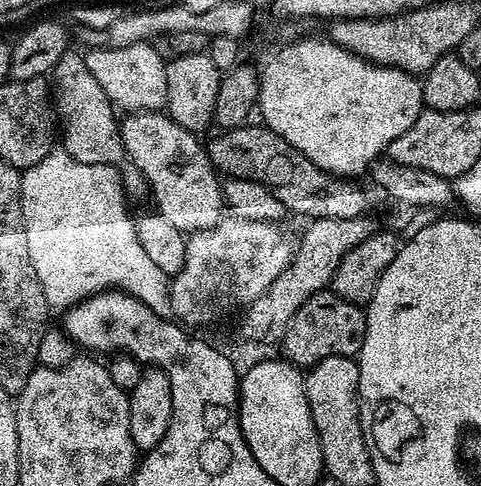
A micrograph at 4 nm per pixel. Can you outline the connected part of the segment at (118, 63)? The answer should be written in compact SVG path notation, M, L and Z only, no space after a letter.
M137 42L128 48L90 48L84 57L88 72L103 88L112 106L122 112L158 112L165 107L168 96L167 59L150 42Z

